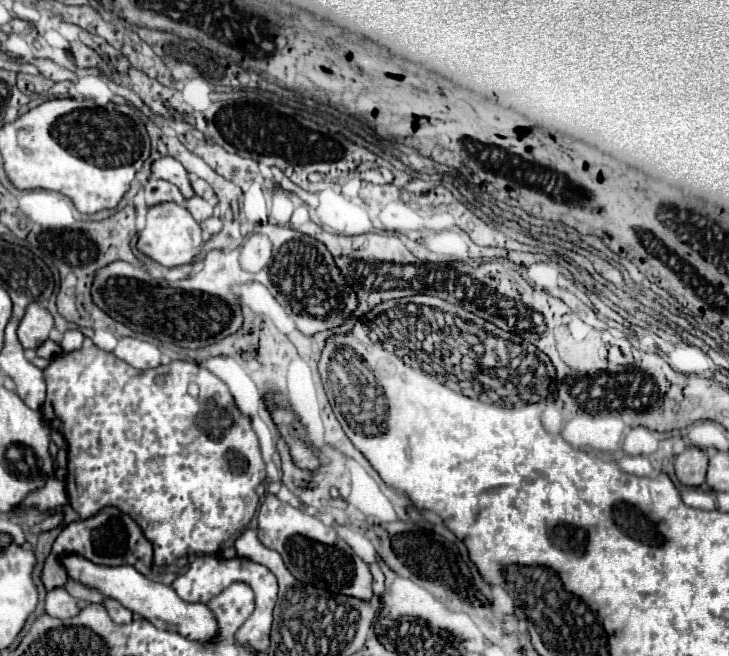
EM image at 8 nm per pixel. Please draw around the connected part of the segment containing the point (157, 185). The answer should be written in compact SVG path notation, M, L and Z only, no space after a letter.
M149 178L147 186L145 186L145 200L147 206L155 206L161 202L175 202L175 204L183 204L185 198L181 196L179 188L167 180L155 180Z

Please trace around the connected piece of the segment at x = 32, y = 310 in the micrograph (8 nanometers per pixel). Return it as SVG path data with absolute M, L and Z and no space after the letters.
M33 302L25 310L25 316L17 328L17 336L23 348L37 348L49 338L51 328L53 328L53 316L43 306Z

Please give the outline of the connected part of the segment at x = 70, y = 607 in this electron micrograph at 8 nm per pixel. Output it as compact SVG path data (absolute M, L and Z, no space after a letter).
M53 588L45 596L45 612L53 618L71 618L79 612L79 606L65 588Z

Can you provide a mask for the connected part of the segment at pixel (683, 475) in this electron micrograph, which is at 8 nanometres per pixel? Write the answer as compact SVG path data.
M687 448L675 460L675 474L683 486L701 486L707 472L707 454L701 448Z

